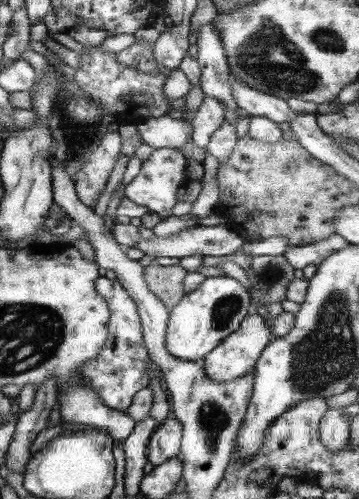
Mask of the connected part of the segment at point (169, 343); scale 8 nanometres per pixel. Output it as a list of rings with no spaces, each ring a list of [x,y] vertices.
[[[227,275],[208,277],[196,290],[187,292],[171,309],[165,345],[180,361],[202,362],[211,350],[240,328],[250,310],[250,294],[238,280]]]

